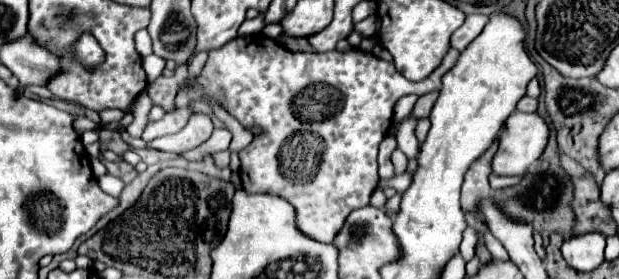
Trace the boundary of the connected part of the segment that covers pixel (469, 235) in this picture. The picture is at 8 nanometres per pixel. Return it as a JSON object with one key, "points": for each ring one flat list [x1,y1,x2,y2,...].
{"points":[[465,228,463,232,463,240,459,246,459,252,465,256,465,260,471,260,475,254,475,246,477,246,477,234,473,228]]}

